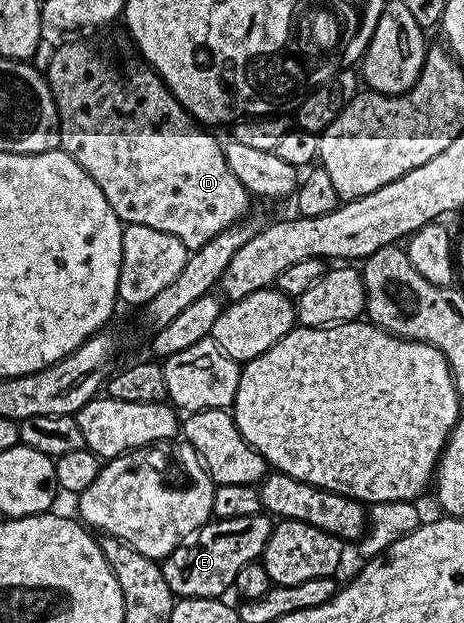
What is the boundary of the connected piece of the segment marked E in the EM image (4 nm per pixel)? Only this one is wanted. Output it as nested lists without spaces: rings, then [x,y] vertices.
[[[262,512],[251,516],[235,516],[235,520],[218,518],[200,526],[196,534],[189,535],[163,560],[167,584],[171,584],[173,595],[177,598],[221,598],[225,593],[230,593],[239,568],[243,568],[243,564],[248,562],[258,561],[264,555],[265,545],[274,525],[274,519],[268,513]]]

